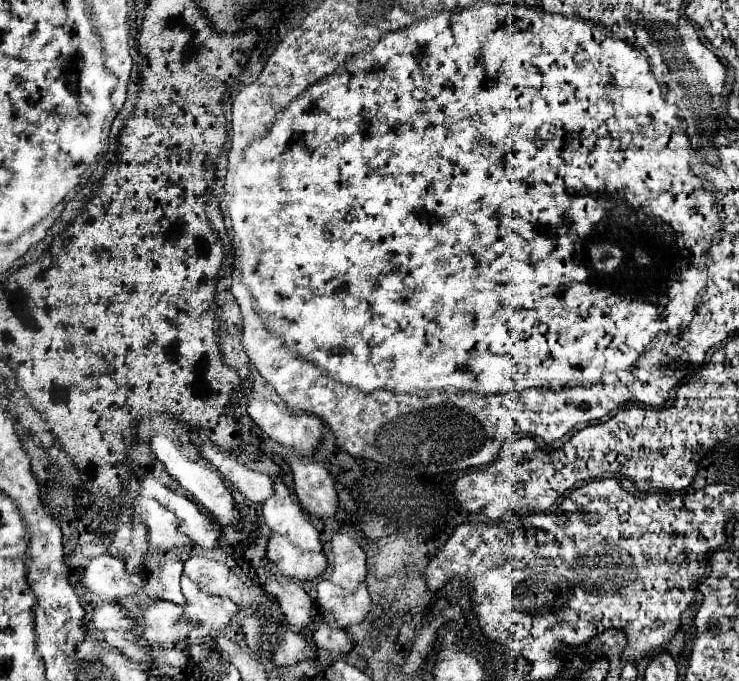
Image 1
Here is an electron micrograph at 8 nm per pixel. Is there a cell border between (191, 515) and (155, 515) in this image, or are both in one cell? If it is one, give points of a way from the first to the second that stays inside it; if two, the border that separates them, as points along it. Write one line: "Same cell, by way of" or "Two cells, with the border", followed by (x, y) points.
Two cells, with the border (142, 495), (155, 499), (163, 508), (171, 511), (179, 521), (179, 530), (184, 535), (187, 535), (193, 543)

